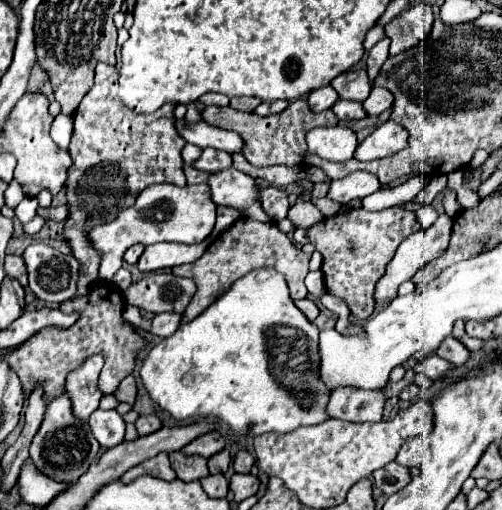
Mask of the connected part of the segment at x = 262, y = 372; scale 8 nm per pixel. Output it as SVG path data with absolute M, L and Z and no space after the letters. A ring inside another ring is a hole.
M254 269L250 275L246 275L244 279L236 281L234 287L220 297L214 305L210 305L210 309L206 309L202 315L198 315L194 321L186 323L184 327L180 327L174 335L166 337L162 343L154 345L148 353L148 357L144 359L142 367L140 367L140 375L144 381L144 387L148 389L152 401L156 401L164 411L168 411L174 419L188 419L188 417L212 417L220 423L226 423L236 435L262 435L262 433L292 433L298 427L308 427L308 425L318 425L322 421L328 419L326 413L326 403L330 399L330 389L326 387L326 383L322 381L320 375L320 349L318 349L318 333L320 329L294 305L294 299L290 297L286 279L274 271L274 269Z

